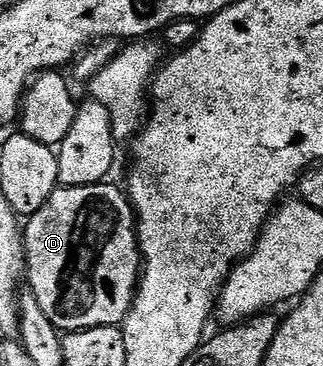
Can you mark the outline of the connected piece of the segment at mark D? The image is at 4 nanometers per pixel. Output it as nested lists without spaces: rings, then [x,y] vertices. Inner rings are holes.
[[[109,185],[80,186],[79,188],[61,186],[53,191],[53,194],[47,200],[47,204],[43,204],[43,208],[39,208],[39,212],[28,215],[26,222],[29,223],[24,223],[23,226],[28,289],[35,296],[35,300],[39,300],[39,308],[43,308],[47,320],[51,320],[51,324],[55,324],[55,328],[62,332],[90,330],[100,326],[121,326],[133,306],[134,296],[137,295],[137,283],[141,281],[141,268],[143,265],[141,248],[137,245],[137,215],[133,209],[133,203],[129,201],[128,193],[122,187],[120,190],[117,186]]]

